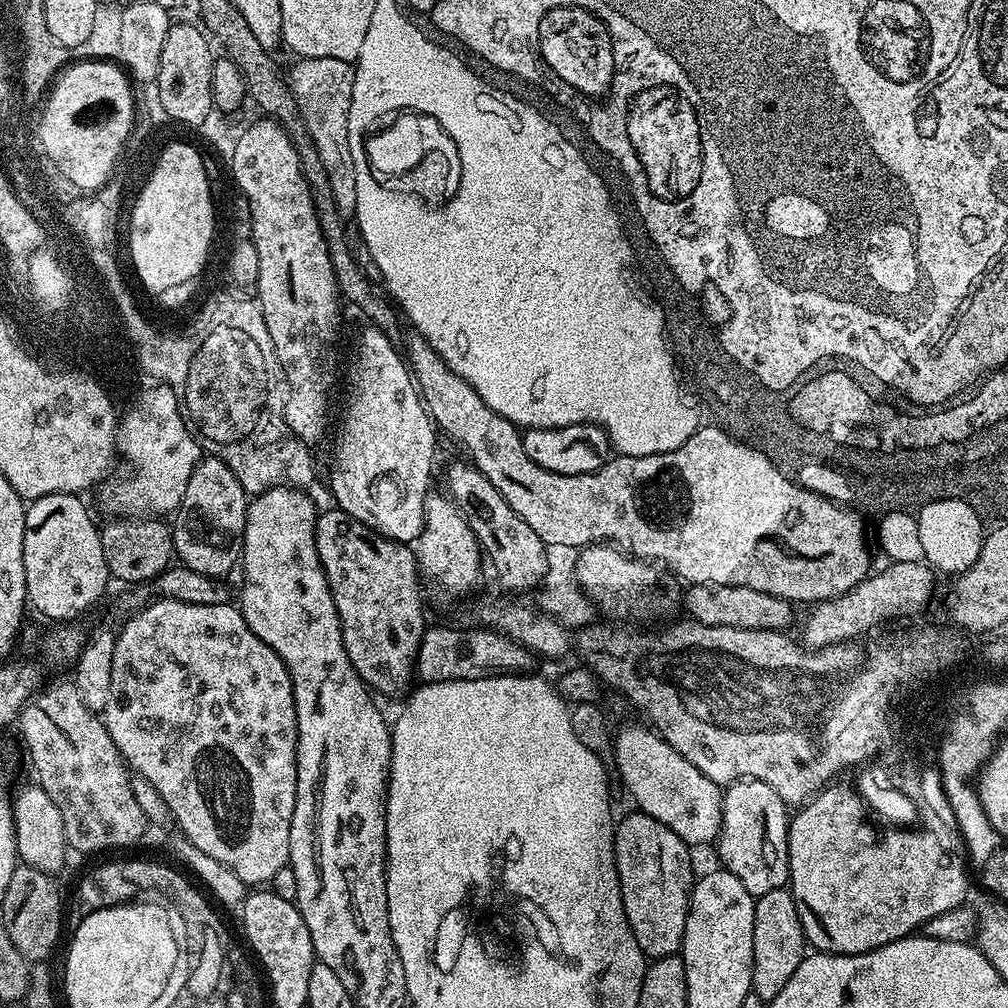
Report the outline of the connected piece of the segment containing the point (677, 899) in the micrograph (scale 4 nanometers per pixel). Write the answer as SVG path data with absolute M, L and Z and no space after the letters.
M639 810L632 813L614 828L614 843L616 845L616 869L622 894L622 906L628 919L630 930L644 951L645 957L675 956L681 951L688 917L688 898L692 895L692 856L689 845L685 844L674 830L662 826L654 817Z

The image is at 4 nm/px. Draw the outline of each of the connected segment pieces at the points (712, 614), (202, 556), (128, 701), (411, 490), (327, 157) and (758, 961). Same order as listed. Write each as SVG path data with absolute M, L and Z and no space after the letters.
M690 584L688 593L682 596L682 608L691 619L706 626L734 626L750 630L791 629L793 601L783 600L774 594L762 594L762 590L750 590L750 586L722 586L721 584Z
M211 454L205 455L190 474L180 507L174 512L176 521L170 524L175 559L185 568L198 570L198 574L227 577L227 572L242 560L242 535L249 499L249 493L226 462Z
M167 598L153 601L124 621L116 640L110 666L110 698L106 698L102 713L106 730L110 738L114 738L114 746L118 746L129 769L135 775L147 778L154 790L166 798L175 827L190 843L232 870L247 886L267 885L278 870L289 867L290 822L294 818L296 801L296 711L288 667L274 650L270 650L270 646L266 646L266 642L262 642L262 638L258 638L258 634L254 634L254 630L250 630L250 626L246 626L246 618L235 603L202 606Z
M375 326L365 327L365 332L360 336L360 345L352 356L352 365L348 368L348 397L344 400L344 417L340 420L340 441L336 444L336 453L332 456L332 496L336 499L335 507L339 511L350 514L358 522L362 522L370 530L382 534L388 540L399 540L401 542L415 541L416 536L424 525L424 497L429 495L428 478L432 474L432 459L436 456L437 429L434 427L432 418L424 407L416 385L412 379L412 373L406 363L405 357L401 355L394 345L393 337L388 336L380 328Z
M300 58L297 64L287 70L286 79L289 90L293 92L300 111L300 124L308 132L308 137L318 150L318 158L322 158L322 168L326 170L326 178L330 182L330 190L334 194L334 206L341 214L355 213L358 202L358 182L354 174L354 154L350 146L353 129L348 129L350 123L350 98L354 94L355 67L349 61L338 58Z
M787 887L770 890L770 894L757 896L755 902L752 991L758 994L758 998L767 1002L781 992L782 986L790 982L794 970L798 970L806 955L806 941L796 903Z

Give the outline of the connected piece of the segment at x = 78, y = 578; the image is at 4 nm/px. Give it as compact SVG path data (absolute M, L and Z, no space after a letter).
M59 492L58 494L46 494L42 498L31 501L24 509L24 537L22 538L22 558L24 559L24 573L26 574L26 594L27 603L32 604L44 616L49 616L52 622L72 622L77 619L83 608L88 608L104 592L104 587L110 584L110 573L106 566L106 558L102 554L102 542L100 541L100 528L92 521L92 516L88 513L86 505L80 501L79 495L71 492Z

